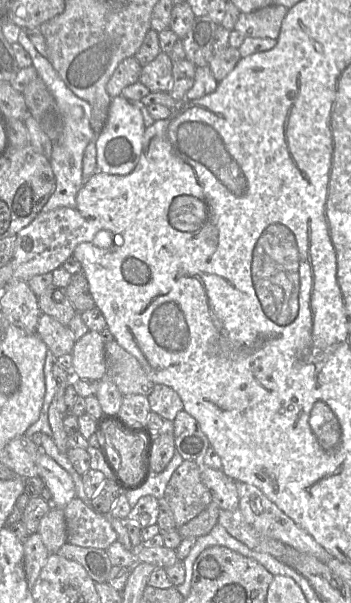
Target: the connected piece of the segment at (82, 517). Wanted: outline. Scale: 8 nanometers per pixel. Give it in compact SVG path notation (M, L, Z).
M78 497L64 508L67 542L81 547L107 549L118 535L106 515L99 514Z

